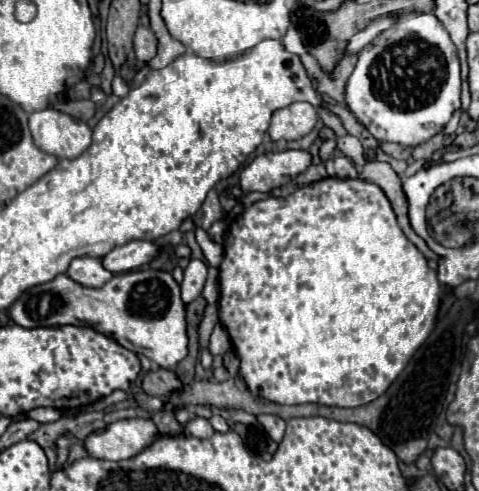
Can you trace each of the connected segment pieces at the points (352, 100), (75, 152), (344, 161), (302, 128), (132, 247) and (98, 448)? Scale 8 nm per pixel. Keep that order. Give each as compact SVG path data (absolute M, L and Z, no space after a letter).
M411 12L401 14L399 22L381 32L371 44L359 52L357 66L345 86L345 102L353 116L369 130L379 142L397 142L409 148L431 140L451 120L453 112L461 108L461 78L459 78L459 56L443 24L433 12Z
M41 110L29 116L35 144L57 158L77 158L91 144L91 128L59 110Z
M337 156L325 162L327 166L327 174L329 176L339 176L339 178L357 178L357 168L353 166L353 162L345 156Z
M295 102L273 114L269 136L271 140L299 140L307 136L317 124L317 110L309 102Z
M131 240L115 250L111 250L107 256L103 256L103 266L111 270L113 274L135 270L143 264L149 264L153 258L157 258L161 248L155 242L149 240Z
M129 418L109 424L105 430L91 434L85 448L93 458L127 460L141 454L159 438L157 426L147 418Z

